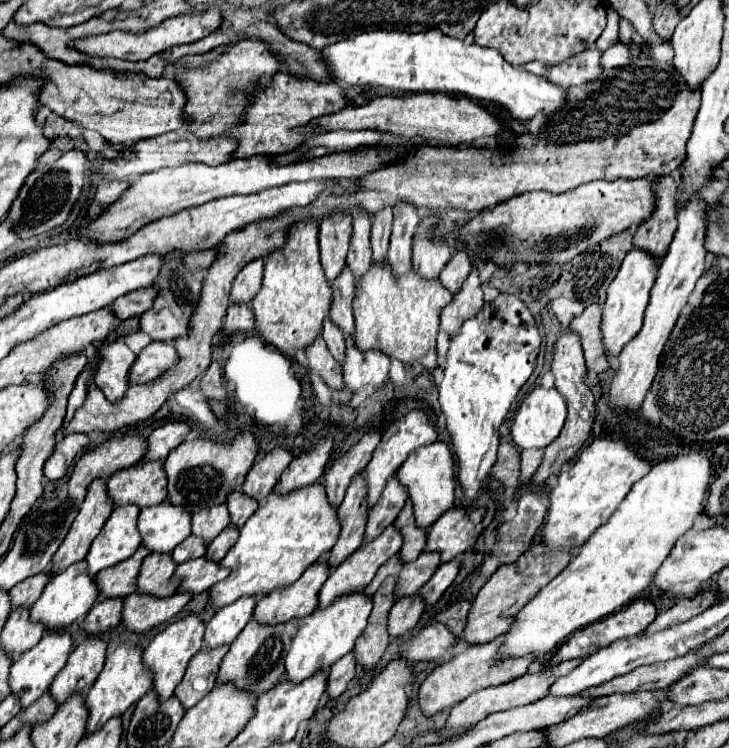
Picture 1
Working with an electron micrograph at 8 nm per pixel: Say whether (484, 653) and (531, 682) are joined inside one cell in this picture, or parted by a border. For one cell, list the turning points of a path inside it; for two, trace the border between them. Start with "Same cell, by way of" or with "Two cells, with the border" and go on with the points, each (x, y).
Two cells, with the border (449, 711), (455, 704), (459, 704), (469, 694), (477, 690), (491, 686), (500, 686), (521, 678), (533, 665)

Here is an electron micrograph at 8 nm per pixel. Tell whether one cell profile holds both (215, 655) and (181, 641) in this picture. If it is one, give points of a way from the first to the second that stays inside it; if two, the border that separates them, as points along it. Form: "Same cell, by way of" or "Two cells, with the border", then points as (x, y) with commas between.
Two cells, with the border (174, 695), (177, 686), (185, 675), (191, 658), (203, 647)

